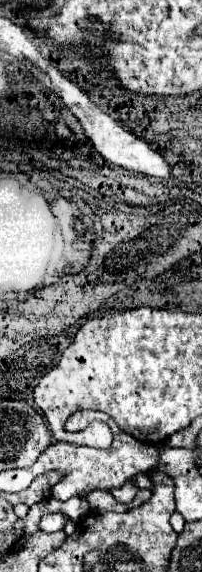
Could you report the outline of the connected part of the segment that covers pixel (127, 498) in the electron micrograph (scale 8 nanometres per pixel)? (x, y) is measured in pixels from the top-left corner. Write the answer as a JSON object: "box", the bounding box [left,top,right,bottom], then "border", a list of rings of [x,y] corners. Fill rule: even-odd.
{"box":[110,479,138,503],"border":[[[128,479],[122,487],[114,487],[114,489],[110,489],[110,493],[112,493],[112,497],[114,497],[116,501],[120,501],[120,503],[130,503],[130,501],[136,497],[138,487],[134,485],[132,479]]]}

